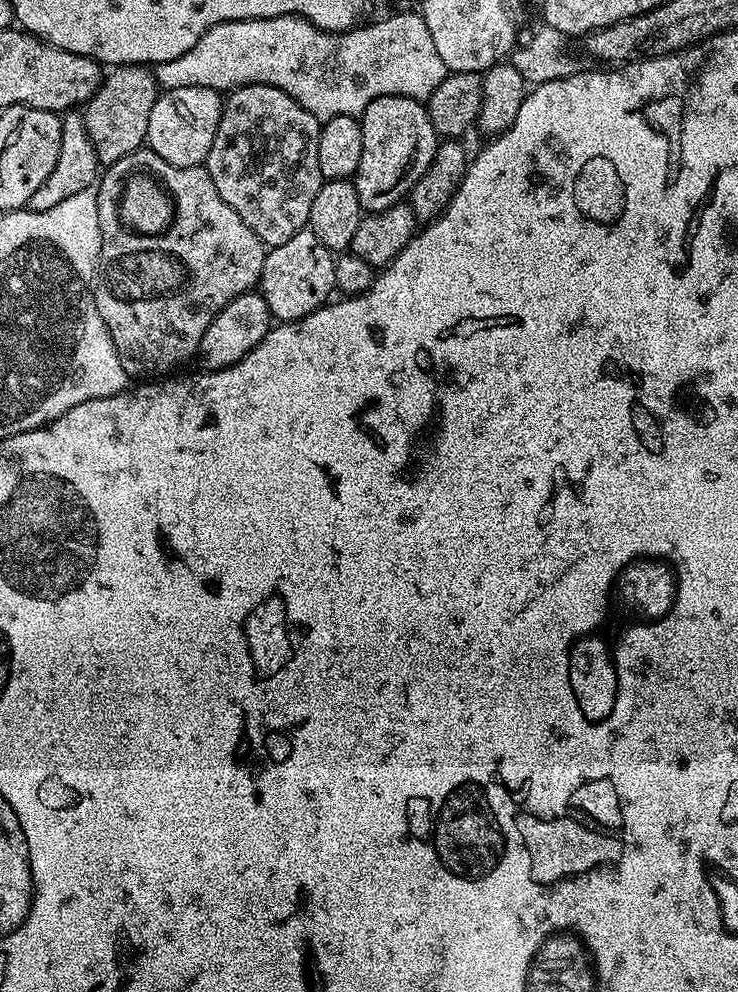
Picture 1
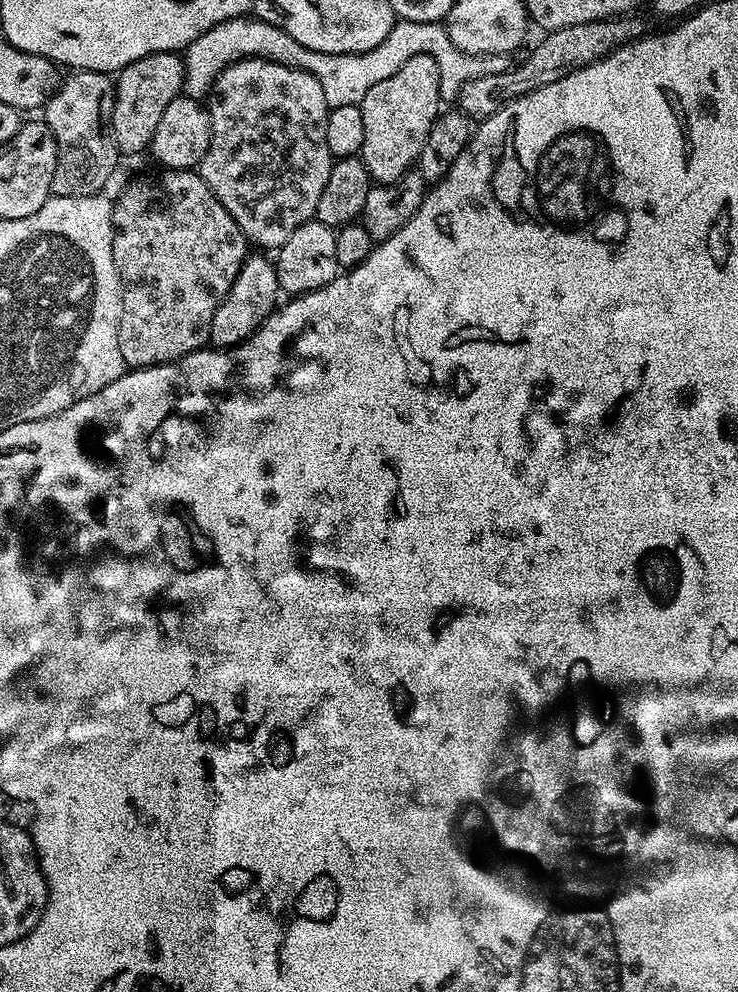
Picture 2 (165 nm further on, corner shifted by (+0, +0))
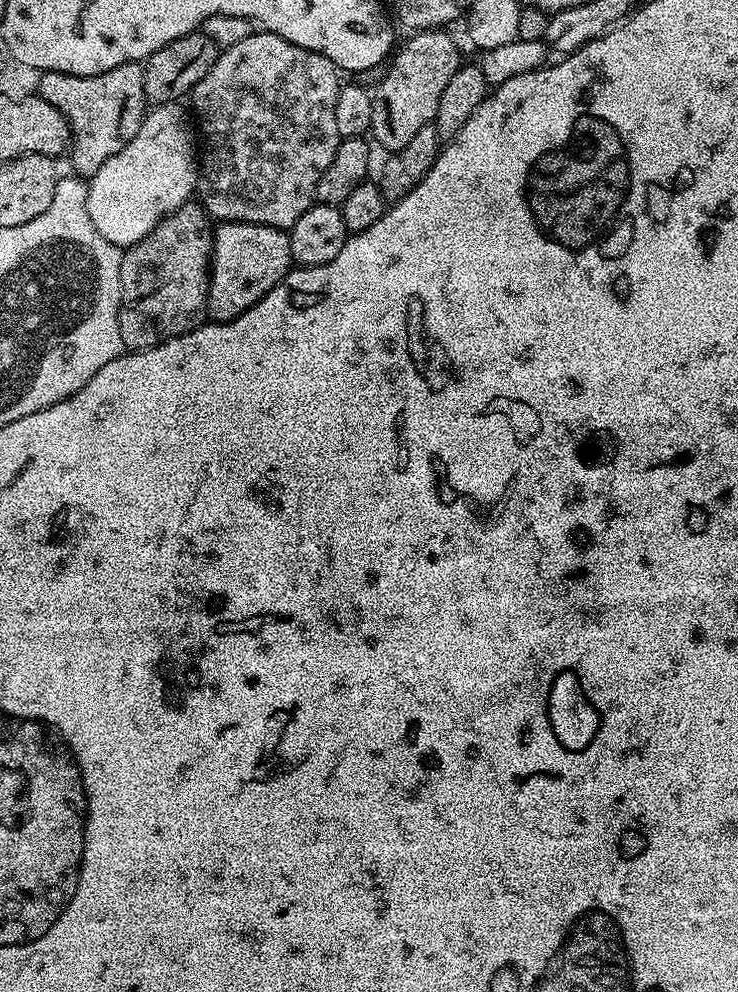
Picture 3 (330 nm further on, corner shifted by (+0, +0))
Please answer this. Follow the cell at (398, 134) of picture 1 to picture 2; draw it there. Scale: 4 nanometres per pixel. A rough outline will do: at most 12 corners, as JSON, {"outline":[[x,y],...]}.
{"outline":[[436,59],[366,90],[359,157],[375,183],[419,161],[442,111]]}

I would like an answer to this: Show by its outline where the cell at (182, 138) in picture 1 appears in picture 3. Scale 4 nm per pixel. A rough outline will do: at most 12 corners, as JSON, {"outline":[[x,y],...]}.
{"outline":[[155,105],[87,181],[94,230],[121,250],[189,203],[198,140]]}

